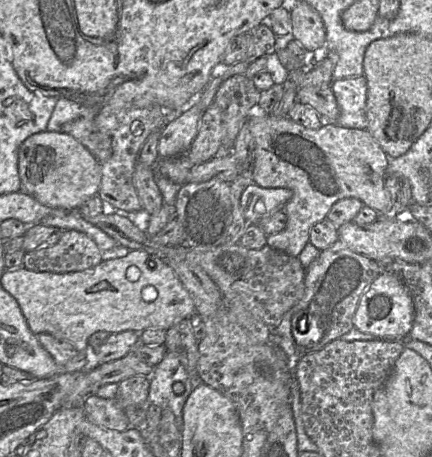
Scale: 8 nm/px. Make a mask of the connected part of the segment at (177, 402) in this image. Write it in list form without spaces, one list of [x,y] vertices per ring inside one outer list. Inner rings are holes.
[[[167,352],[162,361],[154,367],[151,374],[151,390],[148,399],[150,404],[172,411],[175,423],[181,433],[183,408],[191,392],[192,381],[186,369],[175,354]],[[177,382],[182,383],[185,387],[181,395],[176,395],[173,392],[173,385]]]

